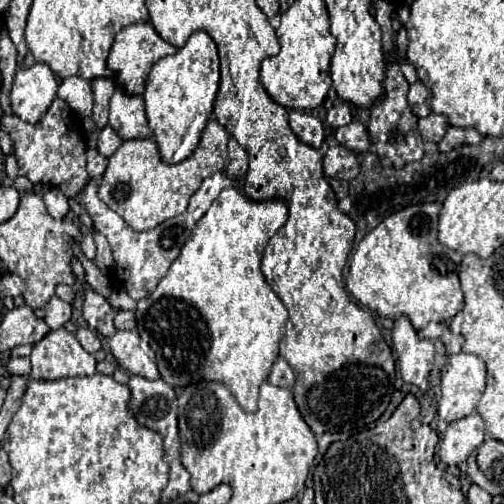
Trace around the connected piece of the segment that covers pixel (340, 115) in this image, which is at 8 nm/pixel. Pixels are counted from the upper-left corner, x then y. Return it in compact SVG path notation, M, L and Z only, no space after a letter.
M337 101L337 103L329 109L329 113L327 113L327 123L329 123L333 129L343 127L343 125L347 125L349 121L351 121L351 109L349 109L349 105L343 103L343 101Z

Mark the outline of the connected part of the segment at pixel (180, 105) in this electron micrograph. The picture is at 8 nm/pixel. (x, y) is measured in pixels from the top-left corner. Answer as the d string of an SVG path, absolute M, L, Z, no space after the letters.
M193 33L175 53L159 59L147 79L143 93L147 123L153 131L163 163L181 163L199 145L201 133L213 115L219 89L219 55L215 41L205 33Z

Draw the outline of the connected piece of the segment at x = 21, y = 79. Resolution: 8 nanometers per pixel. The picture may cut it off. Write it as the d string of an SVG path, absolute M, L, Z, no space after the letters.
M45 63L19 69L11 87L11 109L27 123L37 123L57 97L57 81Z

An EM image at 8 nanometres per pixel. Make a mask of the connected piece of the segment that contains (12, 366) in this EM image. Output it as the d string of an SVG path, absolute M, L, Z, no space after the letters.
M29 357L11 358L7 364L8 373L11 375L27 375L31 373Z

